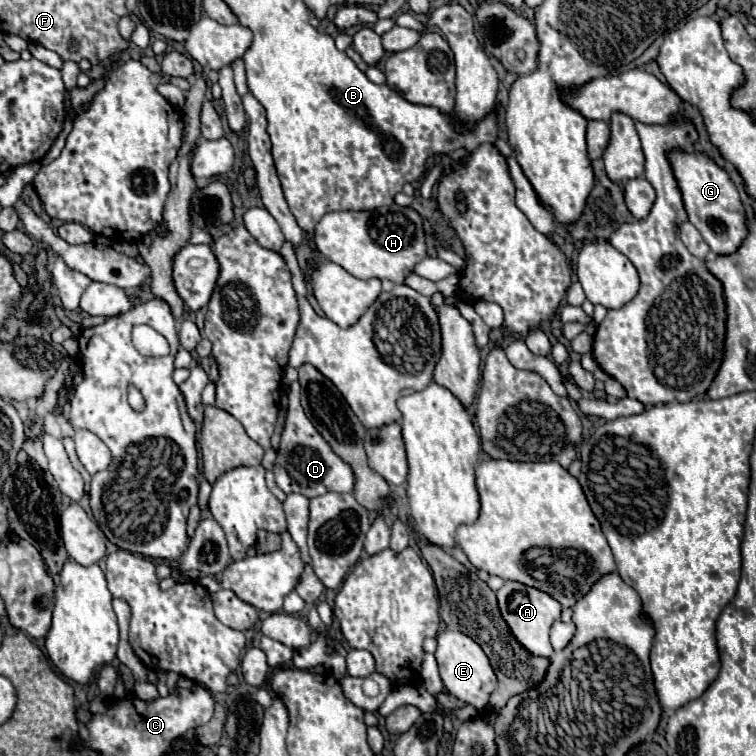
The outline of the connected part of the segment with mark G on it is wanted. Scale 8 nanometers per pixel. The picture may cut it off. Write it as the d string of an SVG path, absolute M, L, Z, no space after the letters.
M673 148L667 152L667 160L675 174L685 212L689 222L699 230L703 240L715 254L731 254L737 250L741 240L747 234L745 226L745 208L739 200L739 192L731 182L729 174L715 164L705 152L687 152L683 148Z

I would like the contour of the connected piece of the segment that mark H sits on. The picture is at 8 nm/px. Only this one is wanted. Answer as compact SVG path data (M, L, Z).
M391 204L391 208L375 208L371 212L327 212L317 222L313 240L323 260L339 264L351 276L361 280L387 278L403 282L427 252L421 216L413 208L401 208L397 204Z

